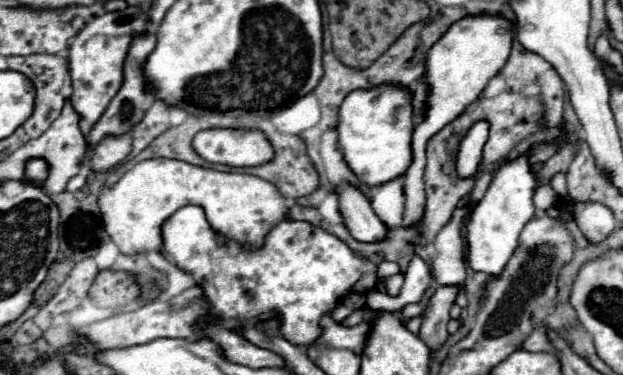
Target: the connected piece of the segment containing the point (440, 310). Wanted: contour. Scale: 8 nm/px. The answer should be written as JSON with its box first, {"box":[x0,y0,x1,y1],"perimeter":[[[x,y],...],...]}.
{"box":[418,286,458,352],"perimeter":[[[438,286],[434,292],[434,298],[430,298],[430,306],[426,306],[422,314],[422,326],[418,336],[426,346],[430,346],[432,352],[440,350],[442,344],[448,338],[448,320],[450,320],[450,306],[454,304],[454,298],[458,294],[456,286]]]}

